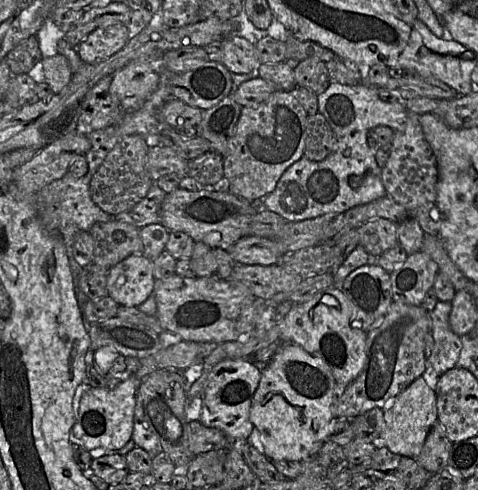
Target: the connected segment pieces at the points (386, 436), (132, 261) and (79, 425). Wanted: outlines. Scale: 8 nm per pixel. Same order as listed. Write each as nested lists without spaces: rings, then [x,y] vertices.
[[[423,376],[415,379],[394,397],[383,409],[383,428],[379,437],[372,440],[376,448],[386,447],[394,454],[415,458],[437,421],[436,394]]]
[[[133,254],[107,274],[108,297],[119,306],[138,307],[153,294],[153,262],[143,254]]]
[[[134,375],[122,380],[114,389],[91,388],[80,400],[77,420],[72,428],[72,434],[88,451],[103,448],[119,450],[132,439],[136,393],[140,380]]]

